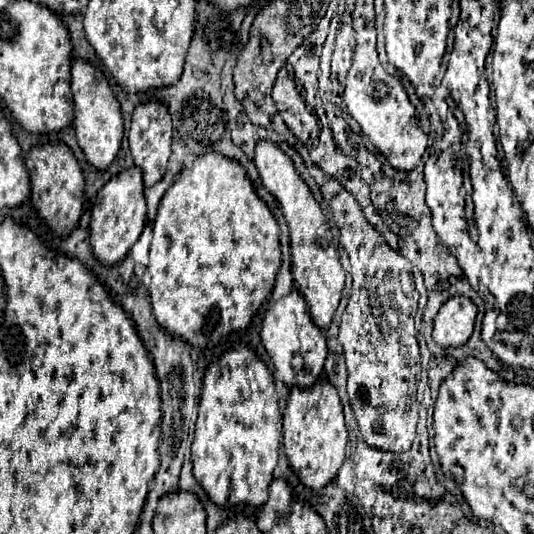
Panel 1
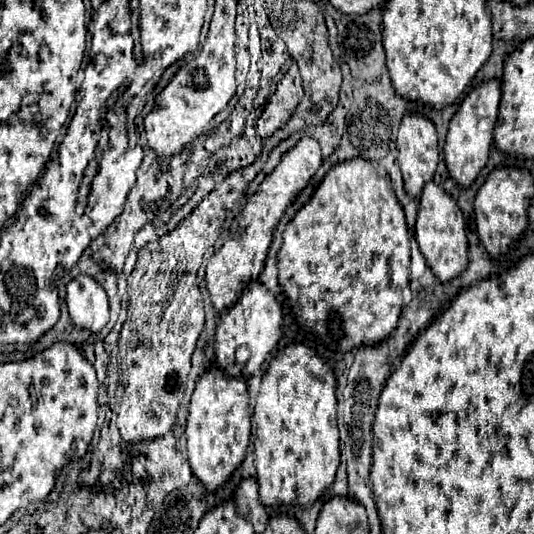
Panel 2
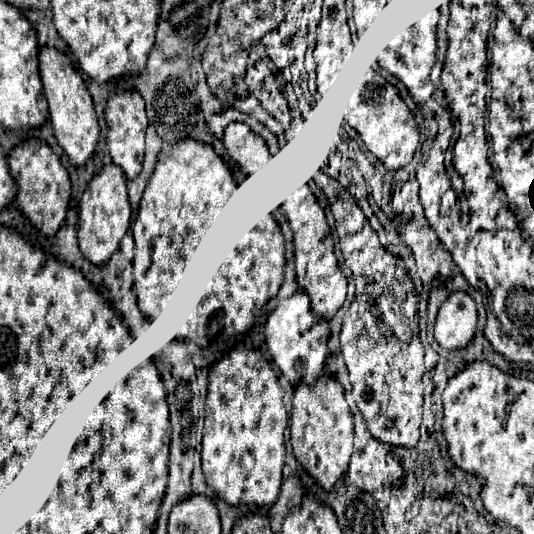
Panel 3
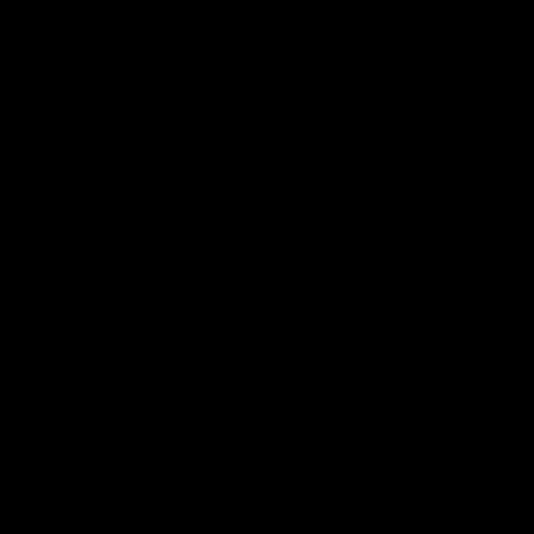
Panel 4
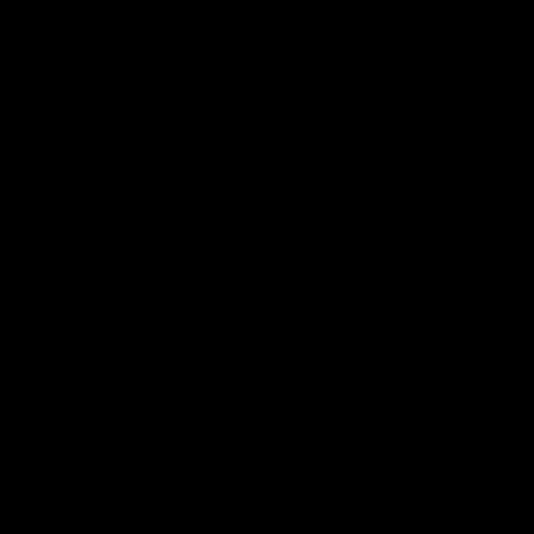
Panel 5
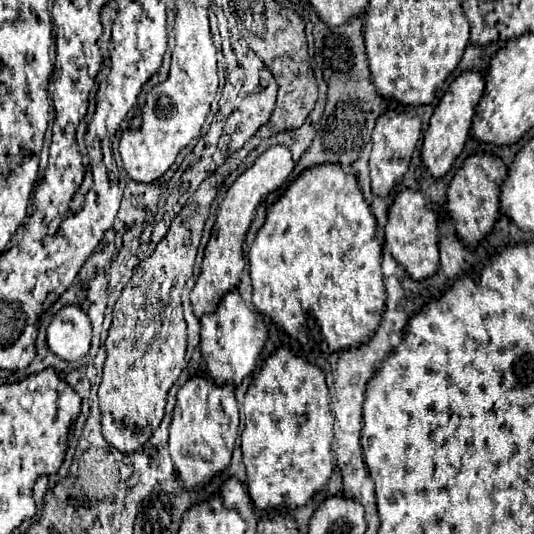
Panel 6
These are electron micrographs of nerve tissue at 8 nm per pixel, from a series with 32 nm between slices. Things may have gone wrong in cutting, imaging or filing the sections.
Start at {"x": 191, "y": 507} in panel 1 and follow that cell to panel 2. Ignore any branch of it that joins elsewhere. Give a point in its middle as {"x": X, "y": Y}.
{"x": 341, "y": 529}

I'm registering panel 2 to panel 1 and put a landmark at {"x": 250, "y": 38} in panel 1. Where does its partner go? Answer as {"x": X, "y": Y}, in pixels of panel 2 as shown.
{"x": 327, "y": 41}

